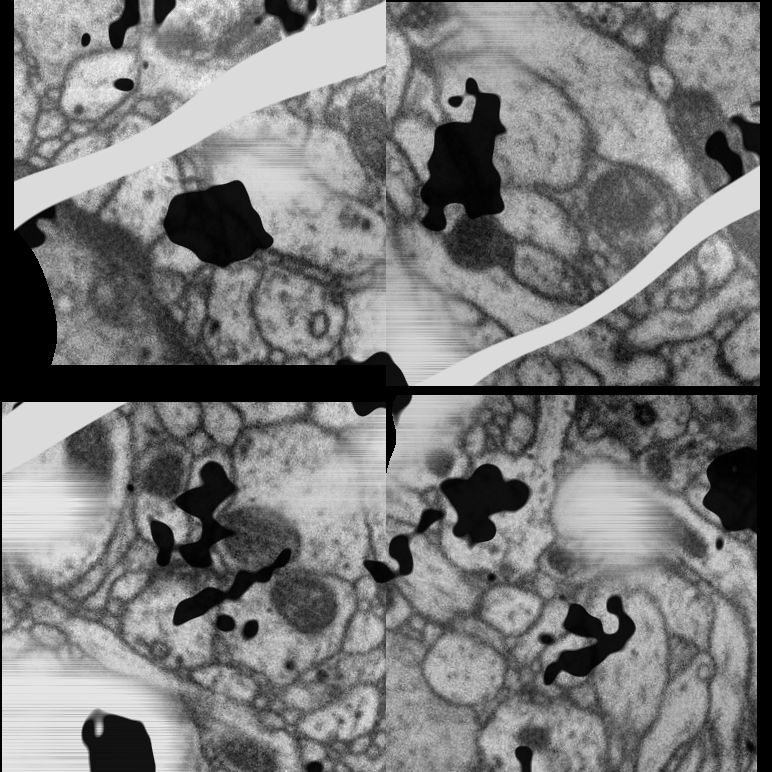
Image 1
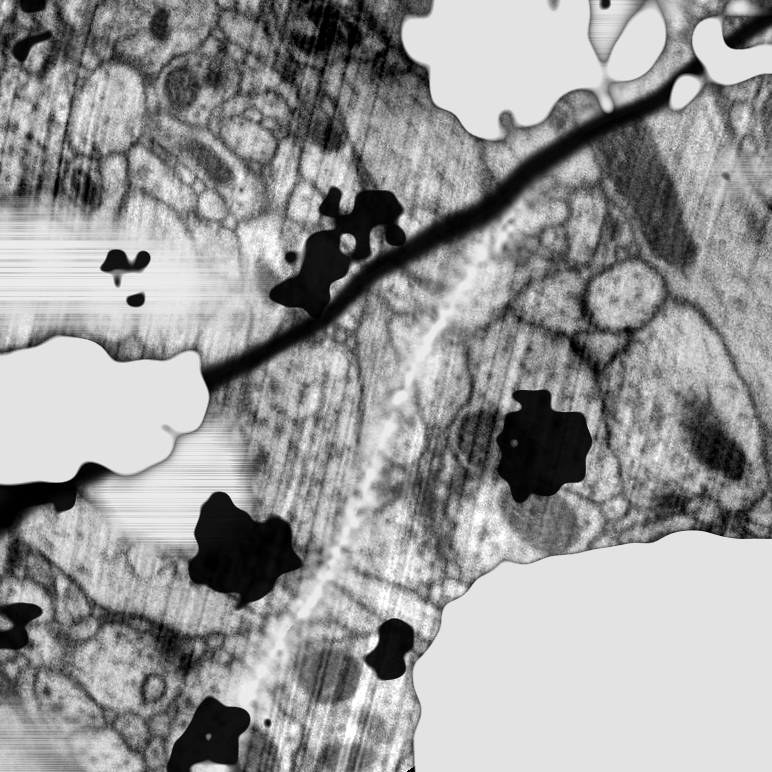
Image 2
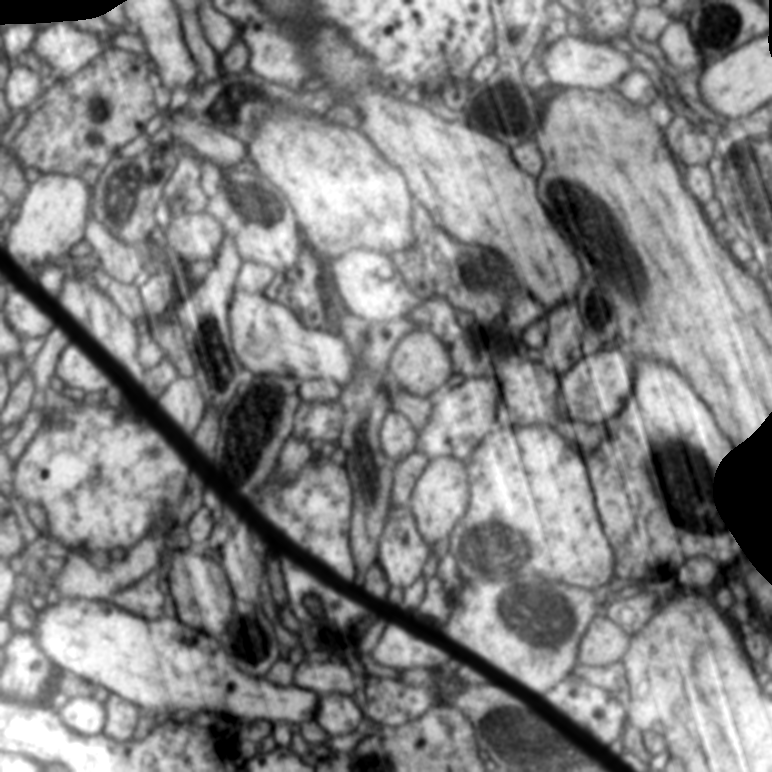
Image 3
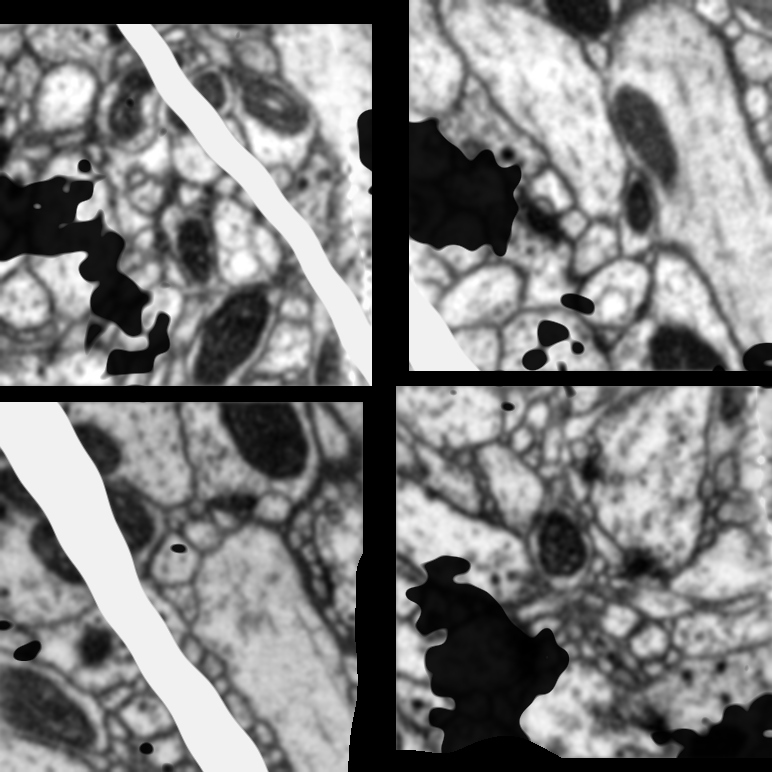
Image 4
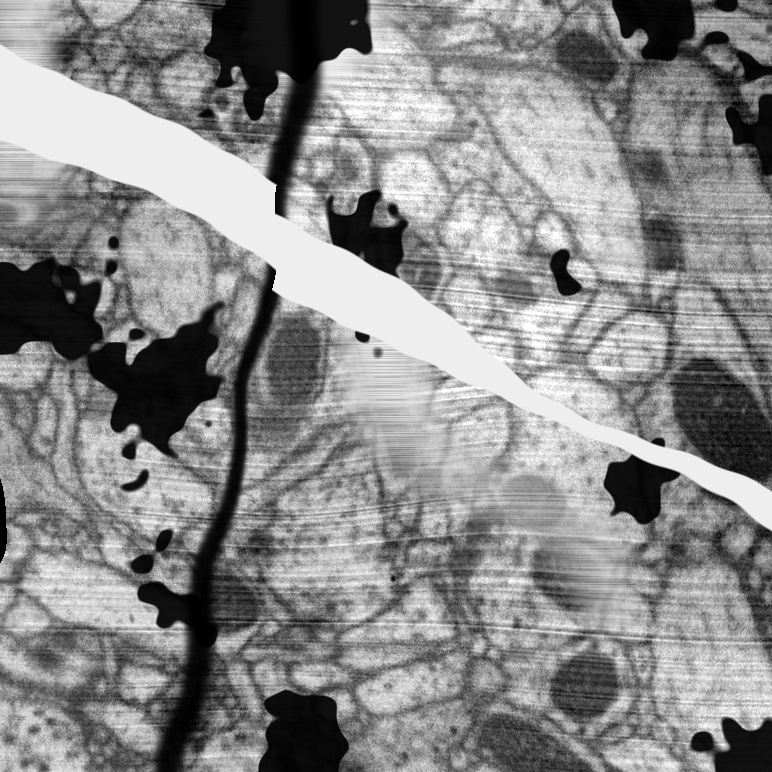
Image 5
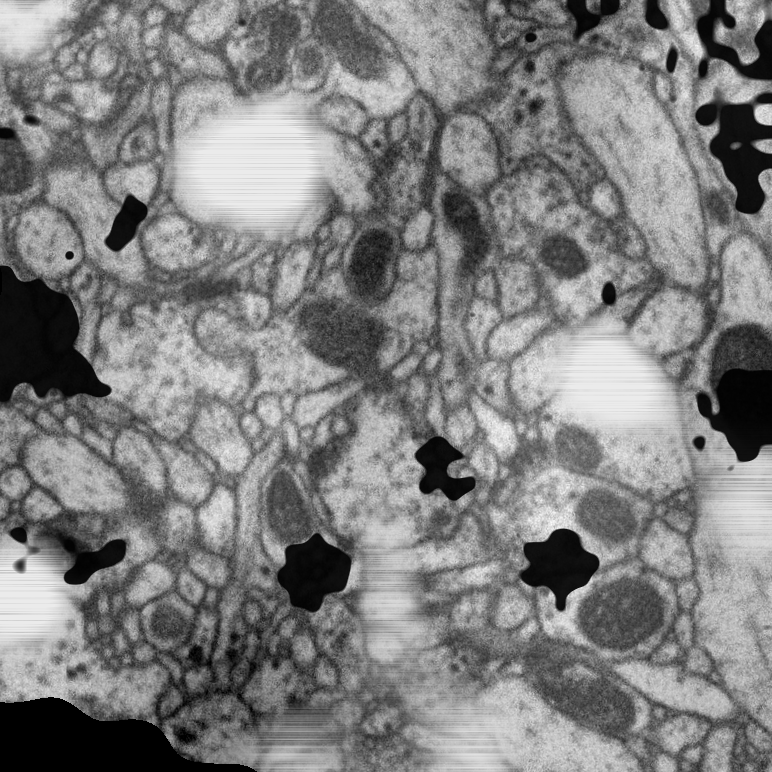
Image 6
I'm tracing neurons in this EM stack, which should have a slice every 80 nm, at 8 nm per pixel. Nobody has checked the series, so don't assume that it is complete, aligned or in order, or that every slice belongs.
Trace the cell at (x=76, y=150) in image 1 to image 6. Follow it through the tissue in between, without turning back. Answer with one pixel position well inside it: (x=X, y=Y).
(x=40, y=507)

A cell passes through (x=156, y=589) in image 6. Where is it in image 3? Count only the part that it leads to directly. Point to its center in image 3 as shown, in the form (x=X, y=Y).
(x=87, y=716)

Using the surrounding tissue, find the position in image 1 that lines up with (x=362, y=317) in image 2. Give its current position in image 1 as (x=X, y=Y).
(x=483, y=337)

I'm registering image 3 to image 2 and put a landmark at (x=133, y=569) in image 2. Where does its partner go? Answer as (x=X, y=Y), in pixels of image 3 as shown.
(x=178, y=669)

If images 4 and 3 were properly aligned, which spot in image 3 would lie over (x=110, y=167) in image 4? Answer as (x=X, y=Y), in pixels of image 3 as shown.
(x=114, y=267)

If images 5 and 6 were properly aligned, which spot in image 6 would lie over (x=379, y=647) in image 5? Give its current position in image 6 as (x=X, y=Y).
(x=423, y=574)

